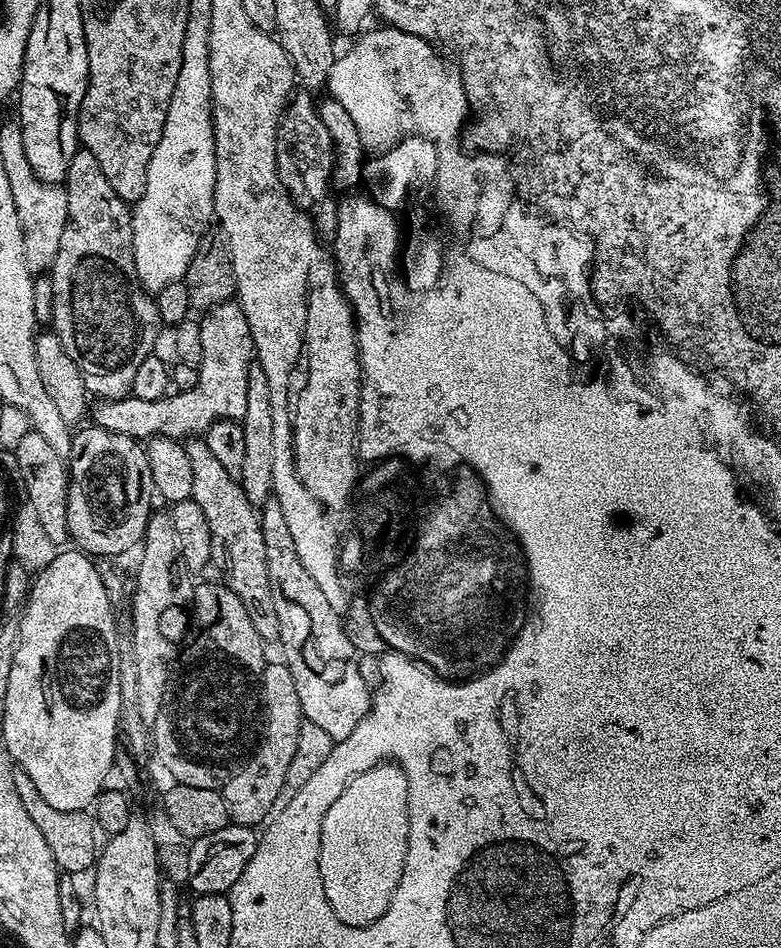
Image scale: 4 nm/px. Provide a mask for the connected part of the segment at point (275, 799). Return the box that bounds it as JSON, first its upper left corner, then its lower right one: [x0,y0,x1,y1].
[222,662,305,826]

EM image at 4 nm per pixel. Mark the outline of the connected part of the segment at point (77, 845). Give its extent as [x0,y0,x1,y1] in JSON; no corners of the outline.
[14,767,98,874]

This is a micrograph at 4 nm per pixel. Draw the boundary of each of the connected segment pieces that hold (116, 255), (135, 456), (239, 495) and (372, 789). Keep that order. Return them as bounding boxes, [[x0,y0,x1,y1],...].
[[50,146,162,400],[66,427,154,557],[184,438,279,642],[318,762,408,928]]

